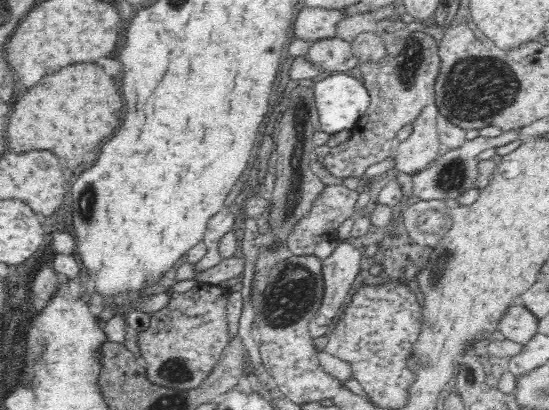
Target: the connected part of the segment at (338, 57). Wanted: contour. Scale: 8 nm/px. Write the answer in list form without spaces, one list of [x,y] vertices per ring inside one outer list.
[[[336,37],[310,43],[306,58],[321,71],[335,73],[349,72],[360,63],[353,54],[351,42]]]

